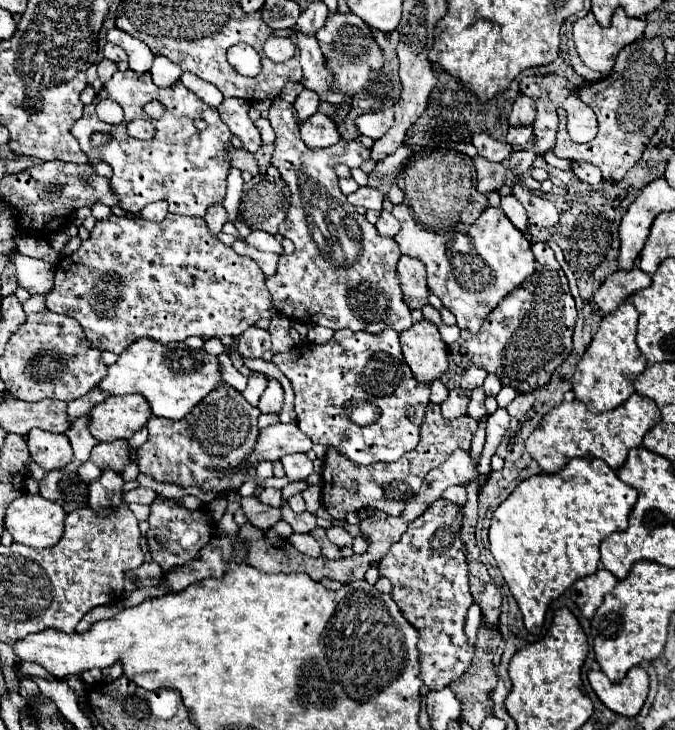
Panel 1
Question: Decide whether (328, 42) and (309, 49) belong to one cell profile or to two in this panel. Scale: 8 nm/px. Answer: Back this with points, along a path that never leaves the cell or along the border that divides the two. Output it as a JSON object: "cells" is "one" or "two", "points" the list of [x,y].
{"cells":"two","points":[[315,35],[326,65],[332,71],[332,91],[351,100]]}

